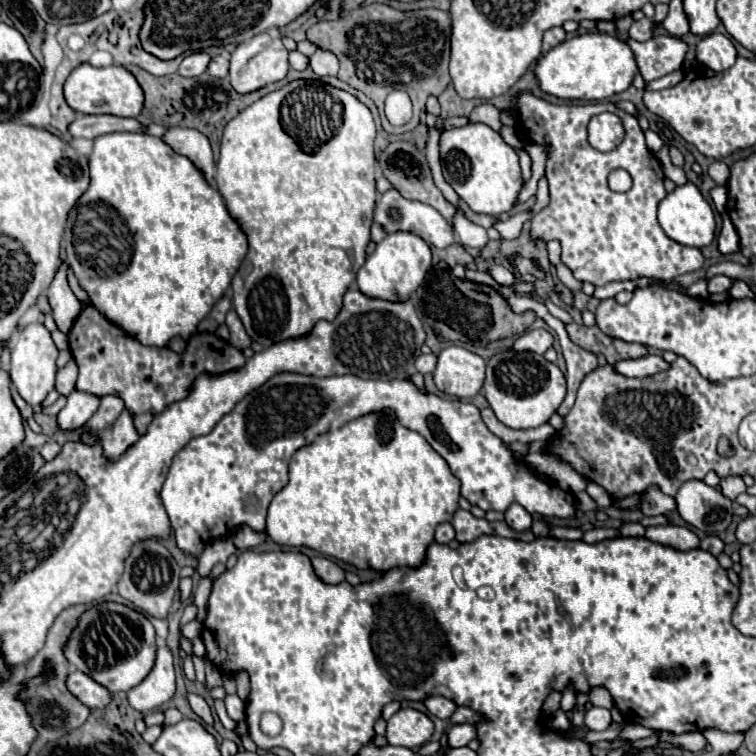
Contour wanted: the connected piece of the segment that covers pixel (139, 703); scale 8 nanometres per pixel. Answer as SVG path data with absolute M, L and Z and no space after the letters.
M168 645L158 647L156 661L152 671L146 675L142 683L128 691L128 701L138 711L152 711L158 709L174 695L174 663L172 651Z

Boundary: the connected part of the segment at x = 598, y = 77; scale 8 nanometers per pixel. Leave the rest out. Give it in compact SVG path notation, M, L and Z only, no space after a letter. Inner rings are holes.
M586 33L550 49L542 55L534 67L534 73L540 81L542 91L556 95L560 99L586 99L586 101L602 101L616 93L626 91L634 77L638 75L636 57L630 45L618 37L608 33Z

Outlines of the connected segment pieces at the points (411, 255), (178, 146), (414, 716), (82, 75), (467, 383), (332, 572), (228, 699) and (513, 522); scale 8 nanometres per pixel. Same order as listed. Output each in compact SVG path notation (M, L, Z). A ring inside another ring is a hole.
M388 233L358 271L356 285L366 297L404 303L424 284L431 269L432 252L428 243L414 233Z
M170 127L164 135L162 141L170 145L178 155L188 157L210 181L214 173L214 159L212 159L212 149L210 141L196 129L186 129L186 127Z
M400 709L388 719L388 729L386 729L386 739L390 745L398 747L420 747L430 741L434 731L432 721L416 711L416 709Z
M88 63L78 65L64 83L64 99L68 107L86 115L116 115L116 117L138 117L144 95L132 73L120 65L92 67Z
M446 347L438 355L434 383L446 395L470 399L484 385L484 365L482 357L464 347Z
M314 557L312 559L312 567L316 571L316 575L324 581L324 583L332 583L338 585L344 581L344 571L328 557Z
M237 694L226 695L224 699L226 711L230 718L235 721L241 721L245 717L245 703Z
M510 505L504 515L506 515L506 523L514 531L528 531L528 529L532 529L532 515L522 505Z

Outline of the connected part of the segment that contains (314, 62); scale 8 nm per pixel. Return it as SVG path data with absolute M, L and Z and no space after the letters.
M318 49L312 57L310 57L310 67L318 77L334 77L338 73L338 61L336 55Z

